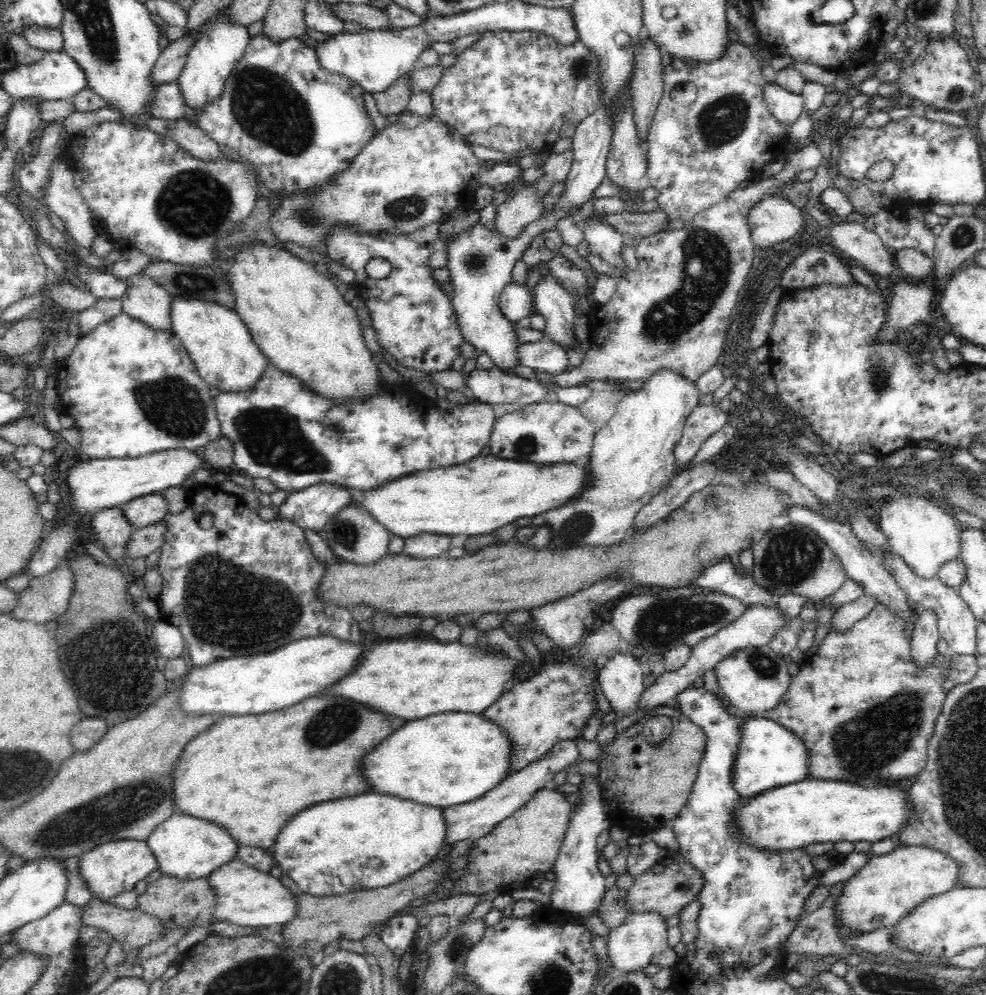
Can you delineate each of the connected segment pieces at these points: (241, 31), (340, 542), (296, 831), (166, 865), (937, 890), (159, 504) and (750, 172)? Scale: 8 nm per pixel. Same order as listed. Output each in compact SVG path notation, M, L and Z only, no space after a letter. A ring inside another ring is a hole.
M222 12L216 14L202 26L202 36L195 40L184 69L175 81L178 83L178 89L182 93L184 103L192 109L193 114L182 119L187 124L191 124L193 128L198 128L198 116L202 114L201 110L221 95L226 80L244 57L244 50L248 47L249 40L247 28L237 24L229 24L229 20Z
M345 507L339 510L331 519L330 524L324 527L326 542L335 554L336 560L344 560L353 565L369 565L381 561L389 554L391 533L379 522L366 513L364 509Z
M362 794L344 800L316 804L294 816L280 832L270 851L282 876L292 879L298 892L315 897L341 895L350 891L387 887L428 865L446 838L442 809L422 805L394 795Z
M181 813L173 814L168 820L158 824L148 835L146 845L156 857L157 869L161 874L168 873L180 880L208 877L210 872L234 859L234 854L238 850L236 841L230 837L230 832L226 831L226 828Z
M899 845L892 852L869 854L867 863L844 886L833 903L836 921L860 931L889 928L909 915L918 904L956 887L958 866L950 856L924 845Z
M160 493L142 496L120 506L120 513L133 529L157 524L168 513L167 503Z
M740 43L730 44L726 52L724 52L722 60L715 60L712 64L695 64L690 61L673 60L672 63L663 70L662 98L660 98L659 104L655 110L654 120L651 120L650 132L648 133L648 144L646 146L646 183L656 189L658 195L655 200L658 203L659 209L664 213L666 222L680 220L683 222L684 226L692 217L701 213L704 209L710 208L718 201L726 199L728 193L738 190L738 186L740 186L742 182L759 179L762 168L764 168L766 164L777 159L774 156L774 146L784 148L784 144L789 144L788 129L790 127L785 124L779 124L774 116L772 116L772 113L770 113L769 108L764 107L765 98L762 98L762 84L764 84L764 79L762 78L759 60L757 60L749 48ZM685 82L692 82L692 84L696 86L696 100L690 102L690 104L678 104L676 100L674 100L674 92L676 92L676 86L682 86Z

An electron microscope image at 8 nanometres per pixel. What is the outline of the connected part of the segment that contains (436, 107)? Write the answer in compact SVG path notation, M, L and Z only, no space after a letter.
M487 31L472 46L456 55L456 62L442 70L440 82L429 96L432 111L439 120L449 128L456 128L473 145L507 155L524 150L551 152L560 140L573 139L576 128L602 106L598 56L578 39L566 46L534 31Z

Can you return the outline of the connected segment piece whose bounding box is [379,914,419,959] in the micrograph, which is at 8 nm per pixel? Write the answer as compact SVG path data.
M396 915L387 919L386 926L379 934L382 942L388 946L388 951L401 959L404 948L400 945L400 940L409 941L409 935L416 933L418 920L416 917L408 915Z

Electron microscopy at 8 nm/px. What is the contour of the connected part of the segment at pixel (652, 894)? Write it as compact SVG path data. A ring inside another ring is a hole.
M659 849L657 859L650 868L639 876L628 888L624 902L628 914L658 913L664 918L678 914L686 904L696 901L698 892L702 888L700 873L688 863L688 859L681 853L673 853L668 849Z

